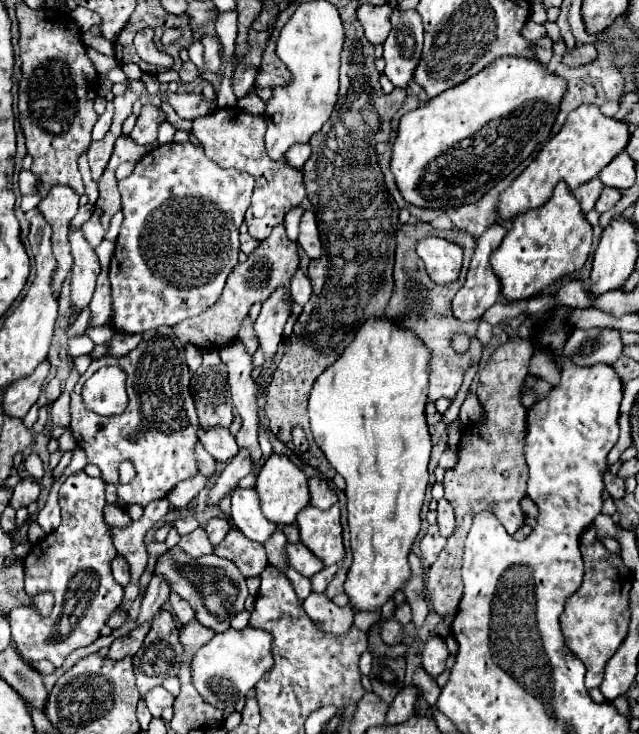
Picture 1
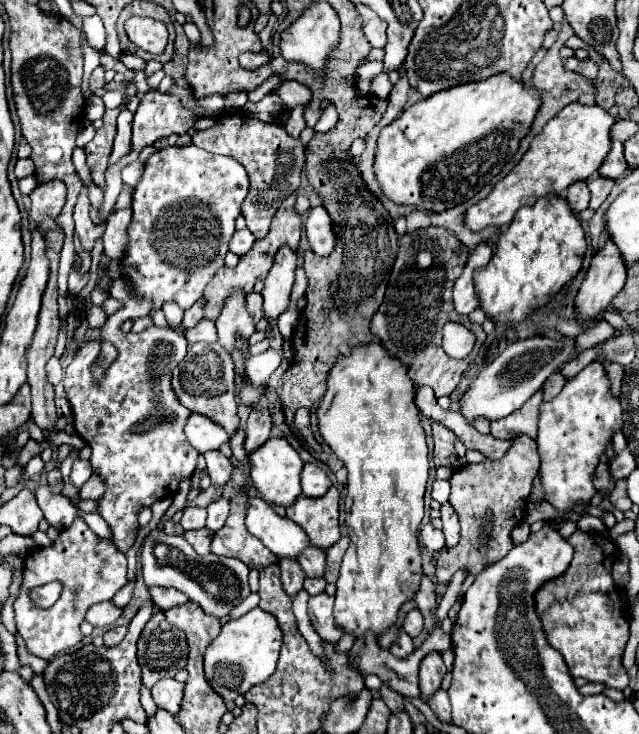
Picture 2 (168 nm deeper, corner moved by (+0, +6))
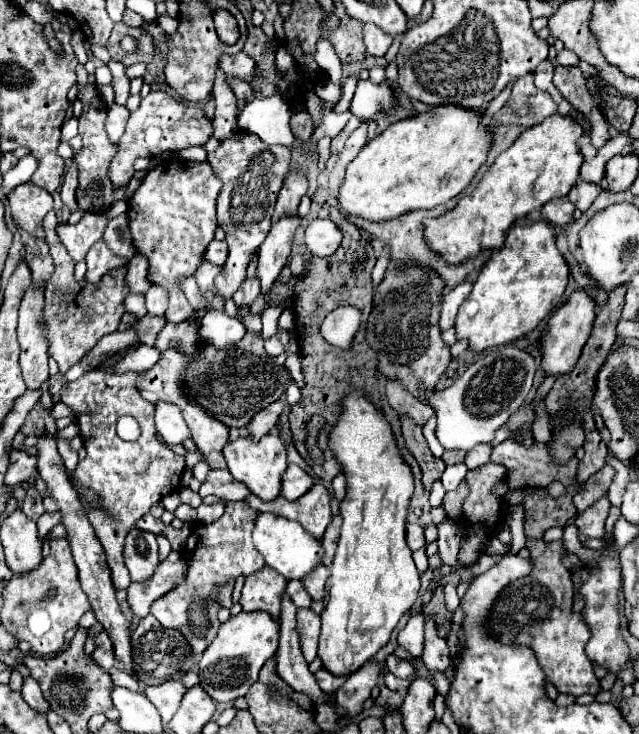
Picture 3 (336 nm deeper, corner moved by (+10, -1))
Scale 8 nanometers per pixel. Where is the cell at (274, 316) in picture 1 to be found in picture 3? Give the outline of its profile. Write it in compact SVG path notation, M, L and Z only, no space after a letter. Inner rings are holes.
M298 216L280 218L270 228L266 240L258 248L258 278L260 278L262 294L270 292L270 288L278 280L282 268L288 264L292 238L294 238L294 232L296 232L298 224L300 224Z

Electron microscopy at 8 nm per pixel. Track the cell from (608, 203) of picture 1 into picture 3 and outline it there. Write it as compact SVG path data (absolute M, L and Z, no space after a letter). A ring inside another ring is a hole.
M578 180L574 186L572 186L572 190L568 192L568 198L572 200L572 204L578 208L578 210L582 210L582 212L586 212L590 206L592 206L592 202L596 200L596 196L600 194L600 186L598 184L590 184L590 182L584 182L584 180Z

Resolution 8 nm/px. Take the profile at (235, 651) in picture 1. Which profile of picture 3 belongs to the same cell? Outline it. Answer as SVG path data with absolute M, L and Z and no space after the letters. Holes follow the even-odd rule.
M240 612L238 616L230 616L228 622L220 624L216 638L200 658L200 686L214 702L232 702L246 696L258 680L260 668L276 654L278 636L280 628L266 612Z

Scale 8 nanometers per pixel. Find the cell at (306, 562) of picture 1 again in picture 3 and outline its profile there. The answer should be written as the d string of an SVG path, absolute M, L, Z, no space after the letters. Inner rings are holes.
M320 564L320 568L316 568L314 572L306 574L306 576L300 580L300 582L304 584L304 588L308 590L308 594L312 596L312 600L322 600L322 598L324 598L324 586L326 586L328 574L330 574L330 570Z

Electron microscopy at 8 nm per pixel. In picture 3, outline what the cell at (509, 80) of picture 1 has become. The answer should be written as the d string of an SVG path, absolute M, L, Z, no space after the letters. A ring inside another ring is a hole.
M446 106L398 120L372 138L348 164L338 194L340 208L380 222L412 210L446 204L472 182L478 168L486 162L490 144L494 144L494 134L490 126L482 124L482 112Z

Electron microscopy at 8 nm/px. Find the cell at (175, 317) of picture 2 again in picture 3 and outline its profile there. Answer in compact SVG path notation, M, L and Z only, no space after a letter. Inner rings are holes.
M152 286L146 292L146 310L148 310L148 314L150 316L164 316L166 306L168 306L166 292L162 288L158 288L158 286Z

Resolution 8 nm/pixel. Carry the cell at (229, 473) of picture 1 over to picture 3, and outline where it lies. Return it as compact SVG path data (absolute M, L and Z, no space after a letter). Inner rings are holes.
M282 400L270 404L266 408L262 408L262 412L258 412L254 416L254 420L250 420L250 424L246 426L246 432L250 434L250 438L252 440L260 440L262 436L266 436L274 428L274 424L278 422L278 416L280 416L282 408L284 408Z

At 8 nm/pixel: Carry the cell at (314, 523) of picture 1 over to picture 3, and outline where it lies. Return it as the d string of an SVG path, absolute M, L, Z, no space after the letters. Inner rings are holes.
M314 484L314 488L310 488L302 498L298 498L294 502L288 502L286 498L280 498L280 496L276 500L262 502L254 494L250 494L246 498L246 502L258 512L270 512L270 514L300 522L302 528L318 540L324 536L324 532L332 520L330 494L322 484Z

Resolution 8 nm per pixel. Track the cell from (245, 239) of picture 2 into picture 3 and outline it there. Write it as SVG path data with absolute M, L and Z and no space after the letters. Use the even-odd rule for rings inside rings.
M212 240L206 248L206 260L210 260L216 266L222 266L226 262L226 252L228 252L226 240Z

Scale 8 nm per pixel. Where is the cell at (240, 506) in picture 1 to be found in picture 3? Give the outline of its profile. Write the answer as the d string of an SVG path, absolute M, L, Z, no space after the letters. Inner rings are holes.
M264 512L258 514L252 528L252 542L254 542L254 548L264 556L266 564L276 572L280 572L286 580L306 576L312 568L316 568L322 562L320 540L310 536L298 522L286 520L282 516L272 516Z

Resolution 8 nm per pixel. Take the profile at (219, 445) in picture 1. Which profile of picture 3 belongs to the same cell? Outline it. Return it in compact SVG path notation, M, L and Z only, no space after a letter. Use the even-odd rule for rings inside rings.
M160 402L156 404L156 428L160 432L160 436L172 444L172 446L178 446L178 444L184 444L184 440L192 438L192 432L186 424L186 420L182 418L182 412L178 406L174 404L166 404L166 402Z

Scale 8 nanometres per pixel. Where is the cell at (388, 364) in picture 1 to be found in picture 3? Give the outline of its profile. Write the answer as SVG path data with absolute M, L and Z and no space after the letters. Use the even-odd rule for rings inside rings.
M350 392L342 400L328 448L344 468L346 496L340 502L342 530L326 584L318 658L326 670L340 676L356 672L388 642L398 620L418 598L420 576L404 534L414 472L404 462L390 422L364 392Z

